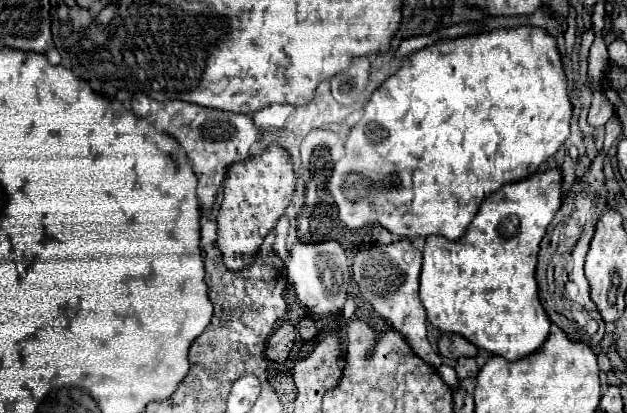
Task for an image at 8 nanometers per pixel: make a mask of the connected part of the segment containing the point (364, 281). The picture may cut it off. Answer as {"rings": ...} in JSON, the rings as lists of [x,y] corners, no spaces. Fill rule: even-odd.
{"rings":[[[398,239],[388,245],[374,245],[370,249],[360,249],[354,257],[352,273],[364,299],[374,307],[374,311],[388,319],[396,331],[404,335],[412,351],[430,363],[432,367],[440,367],[440,355],[430,347],[426,339],[426,309],[418,295],[418,277],[422,269],[422,253],[412,245],[410,239]]]}

